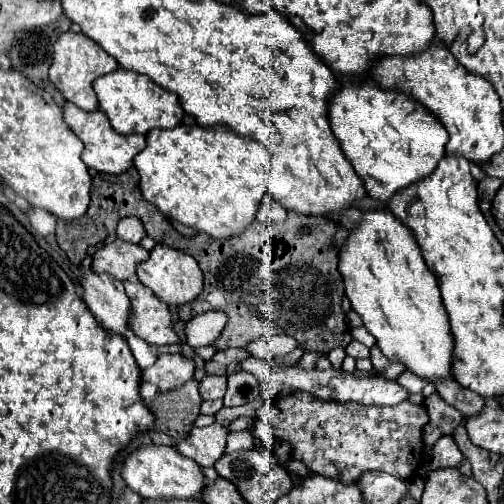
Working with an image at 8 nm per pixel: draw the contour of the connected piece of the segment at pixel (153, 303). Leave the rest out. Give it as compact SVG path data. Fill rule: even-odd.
M124 282L126 294L132 302L132 330L136 336L148 344L168 346L180 344L180 336L172 326L172 314L166 302L162 302L152 290L144 288L140 282Z

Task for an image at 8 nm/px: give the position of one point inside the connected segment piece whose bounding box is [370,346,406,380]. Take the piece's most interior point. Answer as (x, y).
(389, 370)

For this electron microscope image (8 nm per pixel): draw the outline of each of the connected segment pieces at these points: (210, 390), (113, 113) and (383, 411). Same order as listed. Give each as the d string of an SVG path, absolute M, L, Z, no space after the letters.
M206 374L200 382L200 394L204 400L216 400L222 398L226 392L226 376L218 374Z
M120 68L112 74L100 76L94 82L94 90L98 96L100 108L106 112L112 128L118 134L148 134L148 130L152 128L176 128L184 118L184 110L176 94L164 90L148 76L132 70Z
M298 390L262 404L254 414L252 434L260 432L264 424L276 440L288 442L292 456L302 460L312 472L344 484L354 484L366 470L408 478L424 462L422 430L428 424L428 414L424 406L414 406L406 400L394 406L362 406L356 402L320 400L310 392Z

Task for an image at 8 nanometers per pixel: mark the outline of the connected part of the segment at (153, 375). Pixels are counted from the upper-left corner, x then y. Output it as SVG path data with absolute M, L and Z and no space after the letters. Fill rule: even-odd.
M162 354L158 356L156 364L142 370L142 380L156 384L162 392L174 390L176 386L186 384L194 378L196 364L194 360L182 354Z

